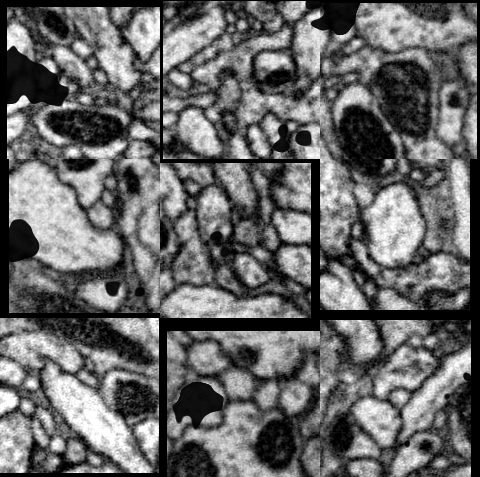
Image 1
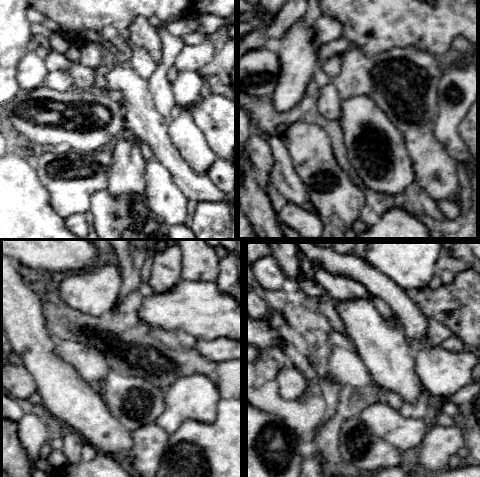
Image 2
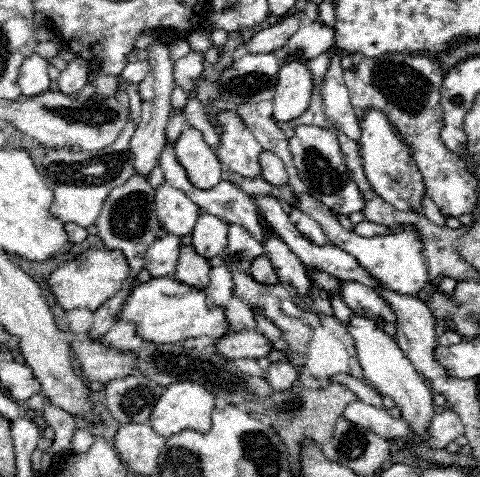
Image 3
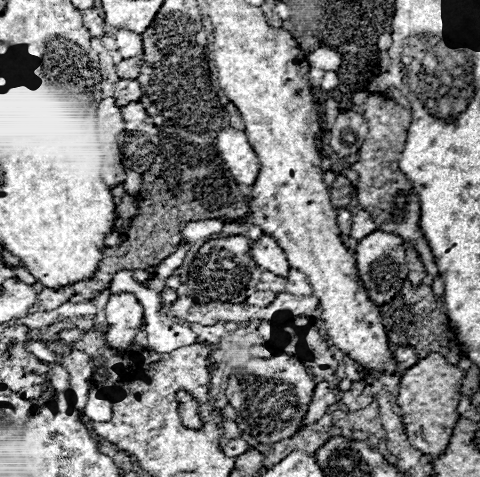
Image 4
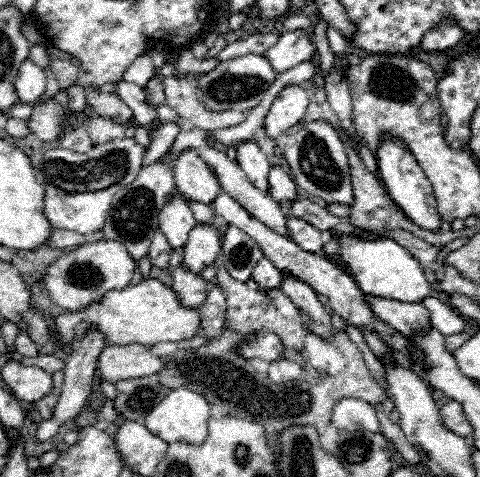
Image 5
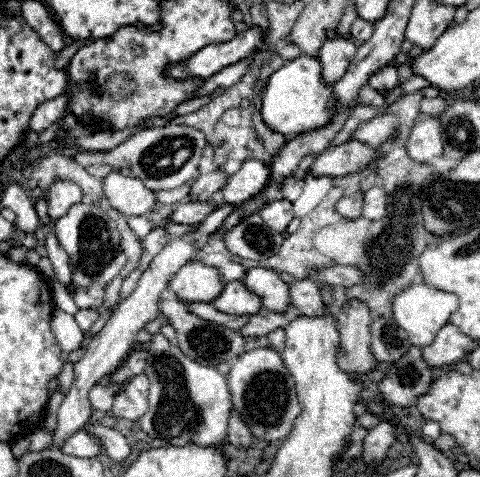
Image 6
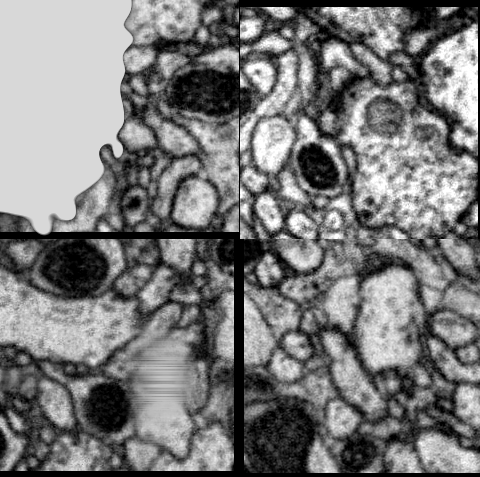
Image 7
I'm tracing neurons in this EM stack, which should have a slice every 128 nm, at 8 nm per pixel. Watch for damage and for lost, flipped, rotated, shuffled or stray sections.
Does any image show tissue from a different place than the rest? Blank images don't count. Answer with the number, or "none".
4

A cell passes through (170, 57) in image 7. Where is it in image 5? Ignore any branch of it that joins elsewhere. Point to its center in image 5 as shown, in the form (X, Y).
(258, 44)

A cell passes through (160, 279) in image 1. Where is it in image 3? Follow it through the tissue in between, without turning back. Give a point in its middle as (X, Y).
(162, 258)

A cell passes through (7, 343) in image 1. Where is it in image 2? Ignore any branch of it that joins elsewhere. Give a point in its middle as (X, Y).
(91, 364)

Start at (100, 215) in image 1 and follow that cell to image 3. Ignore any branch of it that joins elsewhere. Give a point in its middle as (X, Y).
(78, 235)

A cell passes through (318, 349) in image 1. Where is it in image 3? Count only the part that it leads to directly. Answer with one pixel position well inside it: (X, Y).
(166, 312)

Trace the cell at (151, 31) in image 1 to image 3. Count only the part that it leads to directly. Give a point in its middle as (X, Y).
(156, 90)

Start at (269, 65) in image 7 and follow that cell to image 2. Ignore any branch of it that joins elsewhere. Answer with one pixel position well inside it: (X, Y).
(328, 29)

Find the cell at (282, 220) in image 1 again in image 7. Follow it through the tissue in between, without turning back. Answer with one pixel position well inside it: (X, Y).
(301, 249)

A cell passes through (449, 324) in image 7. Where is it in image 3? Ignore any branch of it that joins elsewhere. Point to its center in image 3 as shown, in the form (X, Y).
(362, 299)

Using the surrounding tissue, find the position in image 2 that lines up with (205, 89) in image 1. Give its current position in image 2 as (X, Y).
(195, 88)

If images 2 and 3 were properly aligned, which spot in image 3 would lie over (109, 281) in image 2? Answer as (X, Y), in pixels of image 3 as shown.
(106, 279)

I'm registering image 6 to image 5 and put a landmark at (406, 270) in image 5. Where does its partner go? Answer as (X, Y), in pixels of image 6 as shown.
(281, 74)

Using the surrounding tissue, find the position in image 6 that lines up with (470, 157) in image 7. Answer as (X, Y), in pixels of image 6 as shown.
(165, 1)

